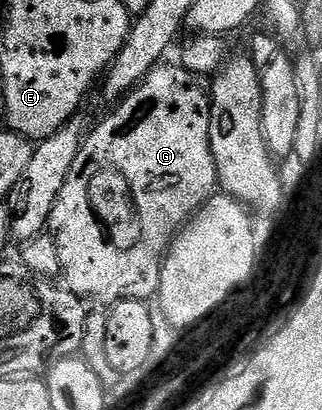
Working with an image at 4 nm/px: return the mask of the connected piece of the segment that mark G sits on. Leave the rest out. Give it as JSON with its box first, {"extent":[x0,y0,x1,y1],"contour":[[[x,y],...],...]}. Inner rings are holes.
{"extent":[50,63,218,303],"contour":[[[161,63],[154,66],[151,71],[144,76],[130,92],[125,93],[120,105],[96,130],[89,132],[85,136],[78,155],[74,159],[74,167],[66,175],[66,183],[62,183],[62,191],[54,203],[52,220],[50,222],[50,232],[58,243],[58,259],[60,260],[60,271],[63,284],[71,293],[76,294],[81,299],[93,297],[96,301],[108,301],[115,303],[121,299],[134,299],[142,301],[152,299],[160,292],[160,276],[164,266],[164,255],[168,251],[168,246],[172,244],[172,238],[184,228],[187,220],[192,214],[204,206],[209,199],[217,192],[218,174],[214,155],[210,147],[210,111],[212,103],[209,94],[199,85],[197,78],[189,73],[183,65],[179,63]]]}

